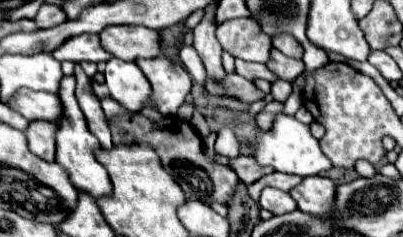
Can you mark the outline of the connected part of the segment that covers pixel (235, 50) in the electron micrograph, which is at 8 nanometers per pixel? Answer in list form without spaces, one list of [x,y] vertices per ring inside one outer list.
[[[233,18],[217,26],[217,40],[223,50],[231,52],[235,58],[249,62],[267,62],[271,50],[271,38],[251,22],[251,18]]]

